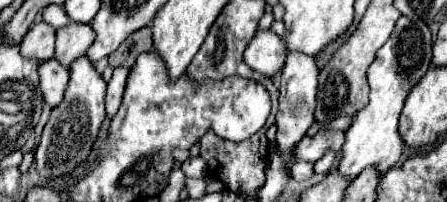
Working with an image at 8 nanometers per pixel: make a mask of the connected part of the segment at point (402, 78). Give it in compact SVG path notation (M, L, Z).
M399 17L389 41L377 51L375 61L367 69L369 79L369 103L353 117L351 127L345 133L343 157L339 161L339 171L347 177L357 177L365 167L375 165L381 173L391 169L403 149L403 139L399 137L399 115L405 103L409 89L427 73L431 65L431 31L423 21L409 21L407 17Z

